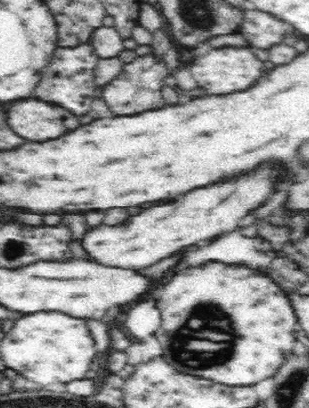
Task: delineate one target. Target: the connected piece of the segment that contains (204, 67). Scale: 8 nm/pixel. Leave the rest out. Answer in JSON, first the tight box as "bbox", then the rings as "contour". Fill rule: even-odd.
{"bbox":[190,45,264,93],"contour":[[[247,45],[212,49],[190,67],[200,87],[210,93],[244,91],[264,75],[264,63]]]}

